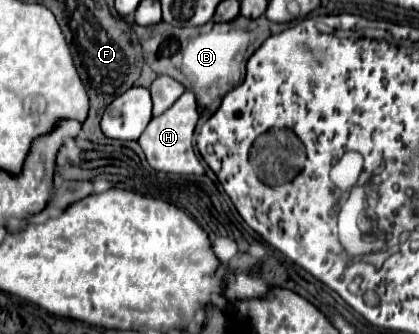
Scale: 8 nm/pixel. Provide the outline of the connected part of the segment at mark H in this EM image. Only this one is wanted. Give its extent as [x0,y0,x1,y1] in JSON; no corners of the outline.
[138,92,204,174]

